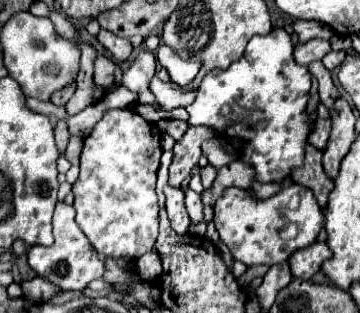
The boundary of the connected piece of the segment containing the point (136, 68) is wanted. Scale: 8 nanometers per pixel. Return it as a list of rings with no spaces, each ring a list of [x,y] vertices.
[[[147,50],[139,52],[135,62],[129,66],[129,70],[121,78],[121,84],[131,92],[135,92],[141,104],[151,104],[151,100],[155,100],[153,92],[149,90],[149,82],[155,76],[155,66],[157,64],[155,64],[153,52],[147,52]]]

